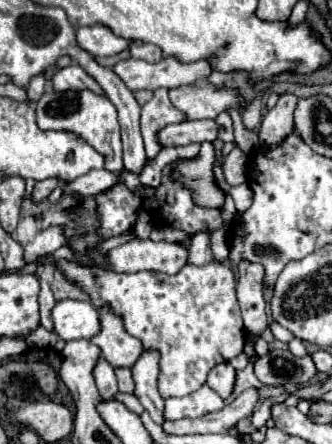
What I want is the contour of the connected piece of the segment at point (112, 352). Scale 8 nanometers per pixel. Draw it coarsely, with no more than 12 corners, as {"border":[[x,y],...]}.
{"border":[[110,306],[90,338],[114,368],[132,368],[142,342]]}

